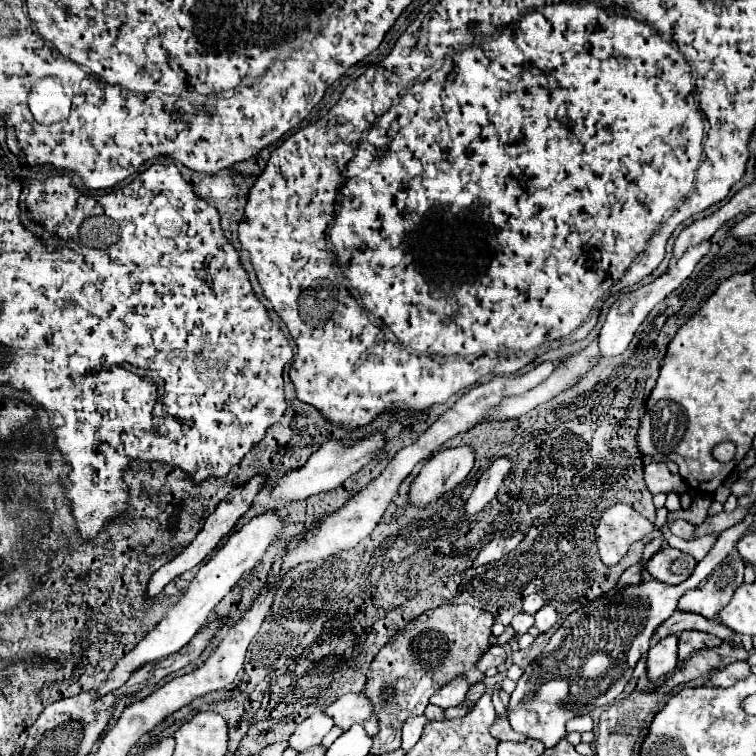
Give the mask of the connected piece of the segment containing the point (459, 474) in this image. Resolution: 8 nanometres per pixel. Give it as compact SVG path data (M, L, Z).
M472 446L446 448L434 454L414 478L410 502L416 506L428 506L432 500L458 486L474 468L474 458Z

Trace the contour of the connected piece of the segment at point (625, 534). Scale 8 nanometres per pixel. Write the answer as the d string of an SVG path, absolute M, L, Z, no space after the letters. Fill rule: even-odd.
M626 504L610 506L594 530L596 546L604 566L616 566L632 546L652 530L652 524Z

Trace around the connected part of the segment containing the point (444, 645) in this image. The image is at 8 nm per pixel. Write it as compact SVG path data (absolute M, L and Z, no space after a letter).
M468 604L440 606L416 616L390 638L372 660L366 682L366 696L370 696L380 716L380 732L374 736L372 754L400 748L404 722L412 716L420 716L428 706L430 696L448 680L464 672L472 684L482 680L476 664L480 652L490 646L492 622L494 616L482 608Z

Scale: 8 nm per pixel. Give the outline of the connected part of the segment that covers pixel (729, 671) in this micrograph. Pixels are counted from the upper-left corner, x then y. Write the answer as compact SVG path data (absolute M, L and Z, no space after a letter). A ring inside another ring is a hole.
M734 662L734 664L728 664L728 666L712 672L708 680L714 686L726 688L726 686L732 686L734 682L738 682L738 680L742 680L746 676L750 676L750 666L746 662Z

